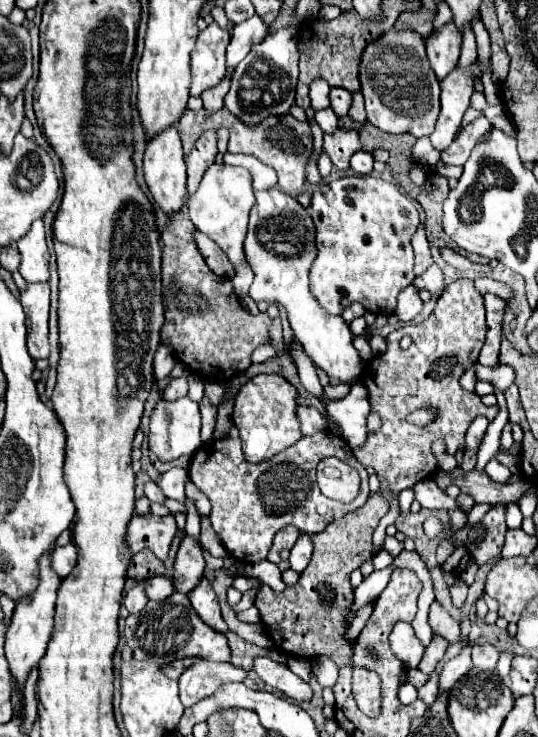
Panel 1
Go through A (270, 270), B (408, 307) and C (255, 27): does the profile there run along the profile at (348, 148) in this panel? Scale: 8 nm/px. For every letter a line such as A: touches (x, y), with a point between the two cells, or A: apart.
A: apart
B: apart
C: apart

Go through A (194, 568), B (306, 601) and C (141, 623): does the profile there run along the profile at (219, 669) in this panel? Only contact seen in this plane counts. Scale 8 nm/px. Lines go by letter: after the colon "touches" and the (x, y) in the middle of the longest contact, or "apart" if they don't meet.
A: apart
B: apart
C: touches (213, 661)

